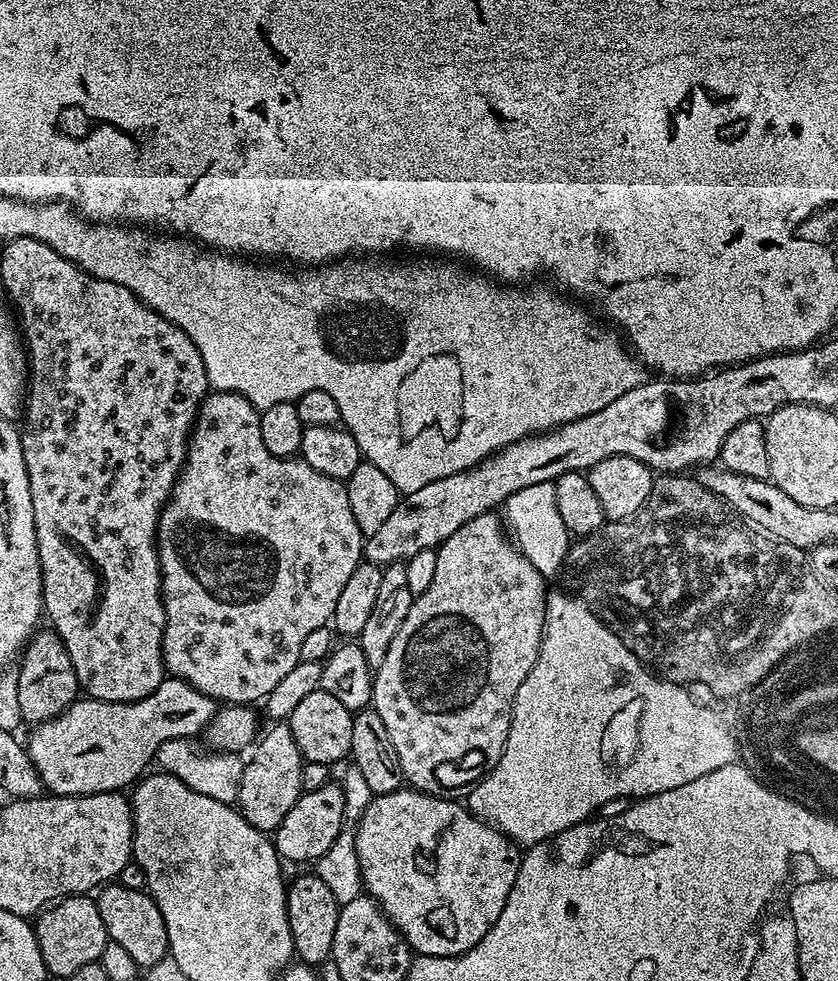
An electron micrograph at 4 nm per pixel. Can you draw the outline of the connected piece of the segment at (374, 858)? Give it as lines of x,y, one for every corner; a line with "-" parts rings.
401,786
397,792
373,795
371,799
360,816
360,825
354,828
363,891
380,905
413,953
461,956
498,922
514,878
518,878
521,849
499,828
473,816
463,803
443,800
440,794

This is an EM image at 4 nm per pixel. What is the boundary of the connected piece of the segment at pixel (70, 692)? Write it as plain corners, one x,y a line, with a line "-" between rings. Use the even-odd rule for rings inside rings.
44,627
33,631
28,643
24,645
19,657
20,669
14,677
18,694
18,713
23,719
25,716
32,726
60,715
78,699
78,693
81,691
78,678
74,674
74,666
70,662
70,654
62,638
51,627

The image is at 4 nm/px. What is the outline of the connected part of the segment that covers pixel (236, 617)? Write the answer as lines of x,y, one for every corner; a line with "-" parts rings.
217,392
205,395
200,401
190,435
186,440
186,455
178,472
178,479
170,492
170,503
161,511
156,526
156,557
160,560
160,586
164,599
164,645
162,655
165,669
175,679
197,688
211,700
223,702
228,706
252,706
255,700
263,701
301,662
302,641
313,630
325,627
338,606
338,597
346,587
350,574
362,562
366,537
358,530
354,522
354,513
350,511
350,498
343,480
335,480
310,466
302,458
285,458
270,454
266,442
262,442
260,412
246,397
238,392

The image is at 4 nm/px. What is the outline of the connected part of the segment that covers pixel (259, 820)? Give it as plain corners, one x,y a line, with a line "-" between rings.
276,722
271,725
273,728
268,733
261,735
255,741
251,749
252,757
247,757
244,769
242,770
242,786
238,786
238,798
236,804
238,810
258,831
265,834
275,833
276,827
290,814
294,802
298,802
301,796
300,783
302,782
302,766
306,762
298,750
298,742
294,742
294,734
286,722

